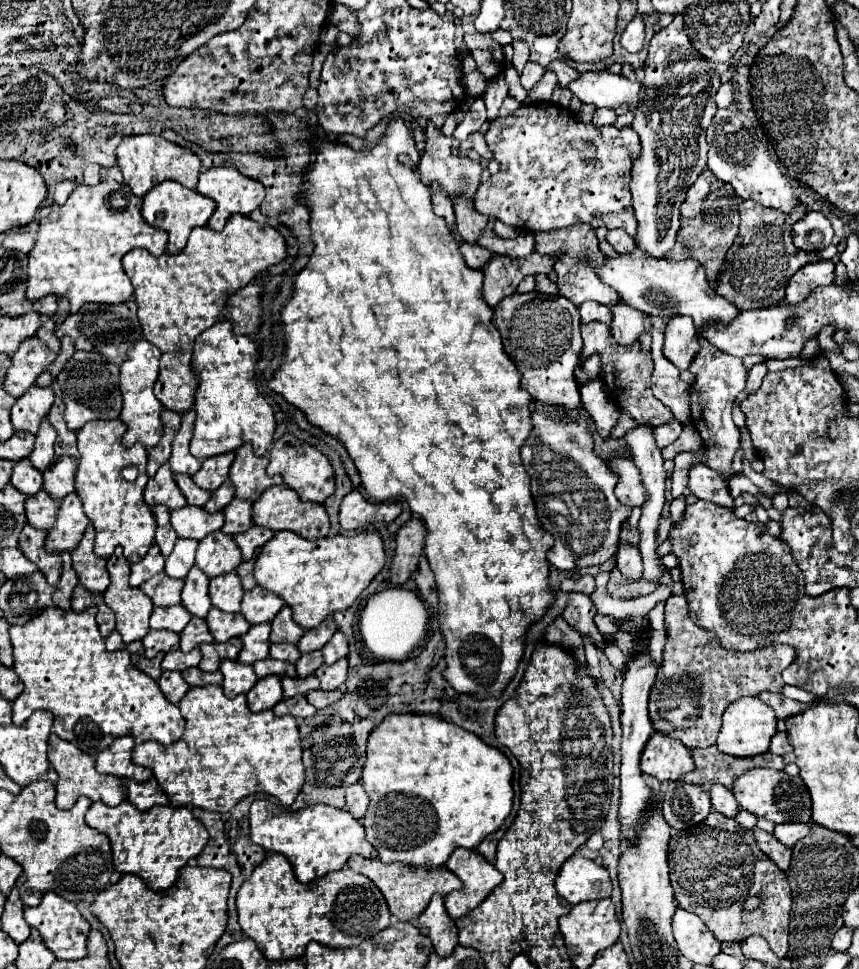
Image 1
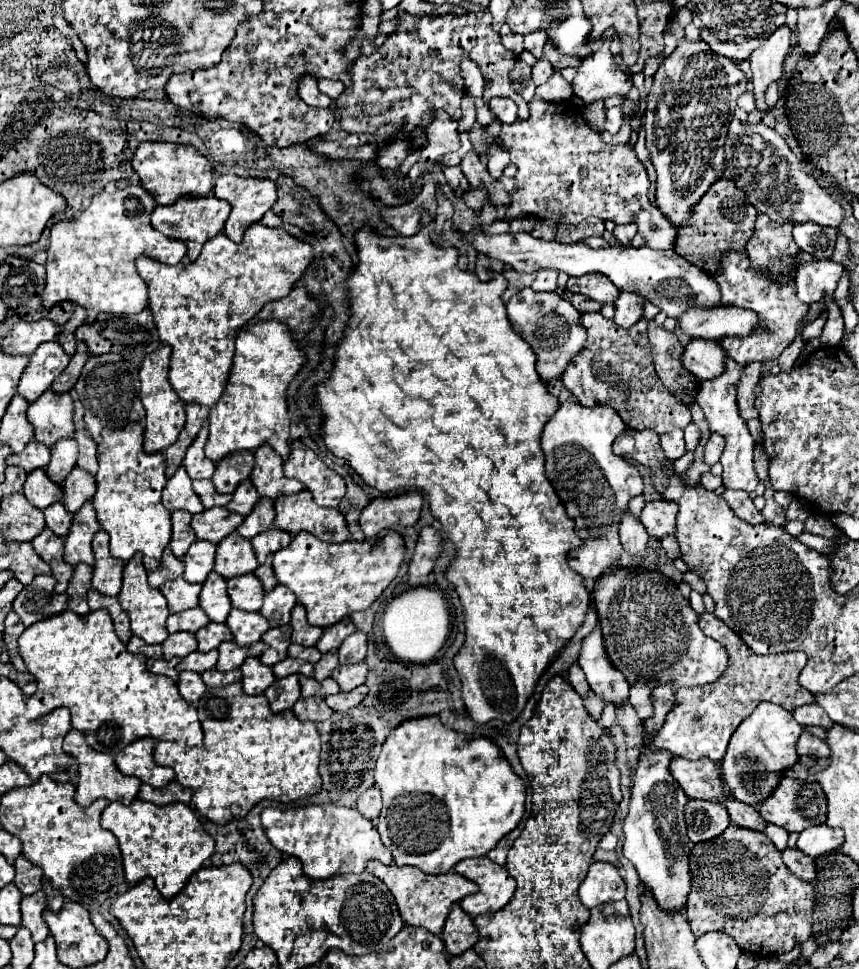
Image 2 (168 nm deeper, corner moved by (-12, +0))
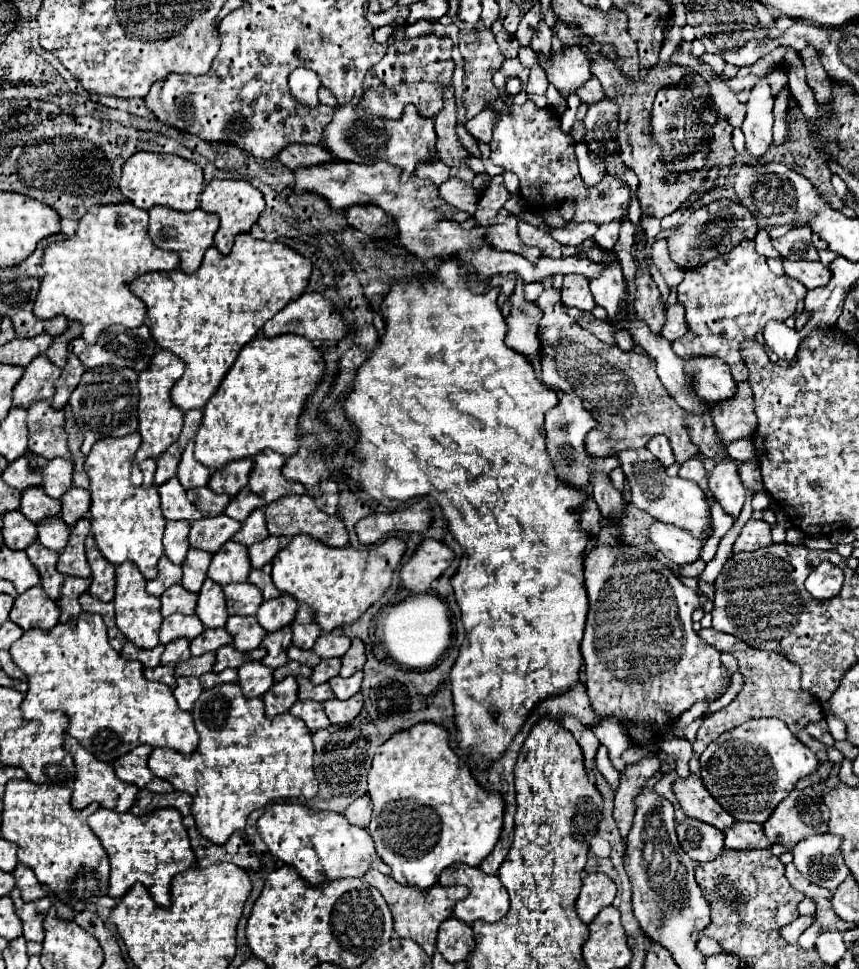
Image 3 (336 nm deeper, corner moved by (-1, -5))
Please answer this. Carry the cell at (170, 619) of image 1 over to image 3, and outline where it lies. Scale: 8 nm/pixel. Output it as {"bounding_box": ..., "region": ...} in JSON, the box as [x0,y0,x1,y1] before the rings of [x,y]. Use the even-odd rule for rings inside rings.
{"bounding_box":[160,615,204,645],"region":[[[172,615],[162,621],[160,643],[166,645],[168,641],[174,641],[180,637],[194,639],[200,635],[200,631],[204,631],[204,625],[196,615],[188,615],[188,617],[186,615]]]}

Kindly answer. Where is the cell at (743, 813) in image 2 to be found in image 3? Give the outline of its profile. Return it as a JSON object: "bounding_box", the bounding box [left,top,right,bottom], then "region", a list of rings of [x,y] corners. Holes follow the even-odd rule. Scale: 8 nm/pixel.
{"bounding_box":[724,823,772,849],"region":[[[740,823],[724,829],[728,849],[770,849],[772,843],[764,837],[760,823]]]}

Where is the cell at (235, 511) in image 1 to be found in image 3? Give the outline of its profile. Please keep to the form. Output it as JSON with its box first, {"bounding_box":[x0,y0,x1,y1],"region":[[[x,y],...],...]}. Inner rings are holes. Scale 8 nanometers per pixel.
{"bounding_box":[232,507,268,547],"region":[[[256,507],[248,515],[248,519],[242,523],[240,531],[234,533],[232,541],[248,547],[248,545],[252,545],[256,541],[262,541],[266,537],[268,537],[268,529],[266,529],[266,521],[264,521],[264,509],[262,507]]]}

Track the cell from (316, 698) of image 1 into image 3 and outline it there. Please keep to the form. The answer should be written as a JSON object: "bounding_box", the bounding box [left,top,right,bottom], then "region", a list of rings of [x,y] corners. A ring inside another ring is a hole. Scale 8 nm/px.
{"bounding_box":[324,693,364,723],"region":[[[356,693],[346,701],[340,701],[340,699],[324,701],[324,711],[332,723],[348,723],[362,711],[362,705],[364,705],[362,695]]]}

